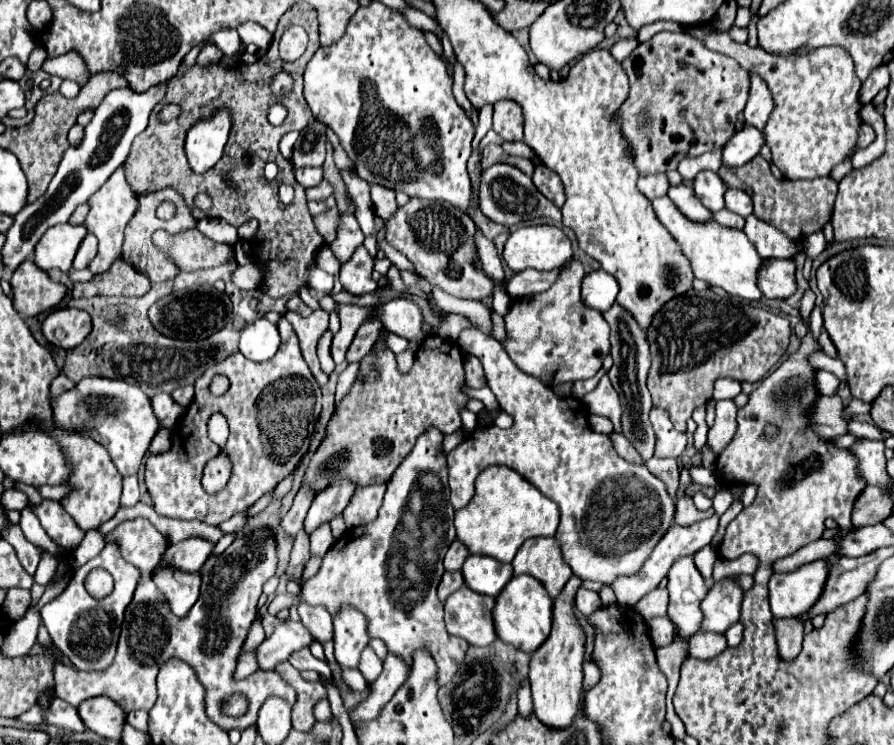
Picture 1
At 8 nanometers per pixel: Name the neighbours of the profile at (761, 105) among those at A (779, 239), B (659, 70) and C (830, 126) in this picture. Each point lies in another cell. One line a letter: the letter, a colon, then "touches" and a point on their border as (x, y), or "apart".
A: apart
B: touches (748, 92)
C: touches (769, 91)

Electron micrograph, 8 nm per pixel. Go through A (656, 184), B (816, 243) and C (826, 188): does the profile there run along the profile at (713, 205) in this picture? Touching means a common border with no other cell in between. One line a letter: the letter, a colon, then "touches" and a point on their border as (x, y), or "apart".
A: apart
B: apart
C: touches (721, 180)

